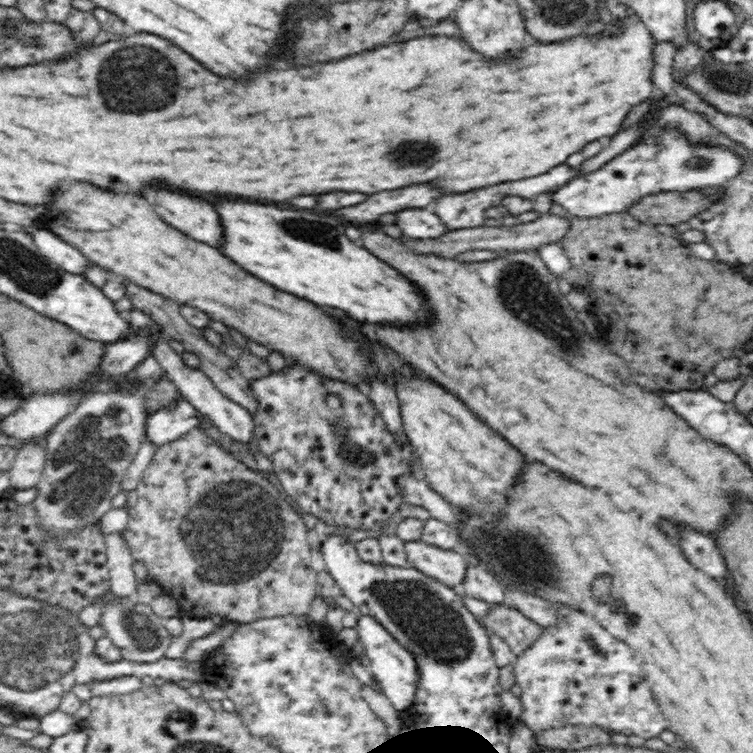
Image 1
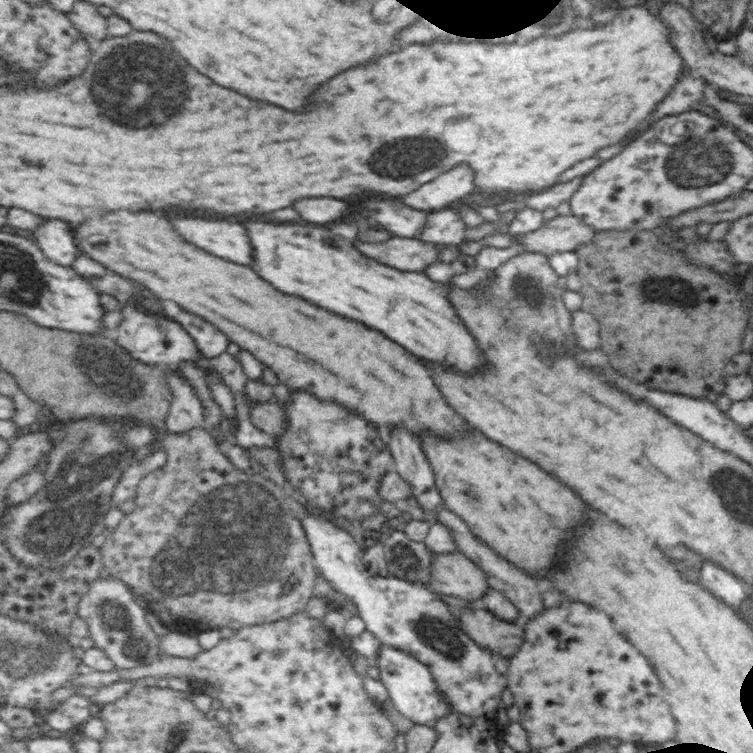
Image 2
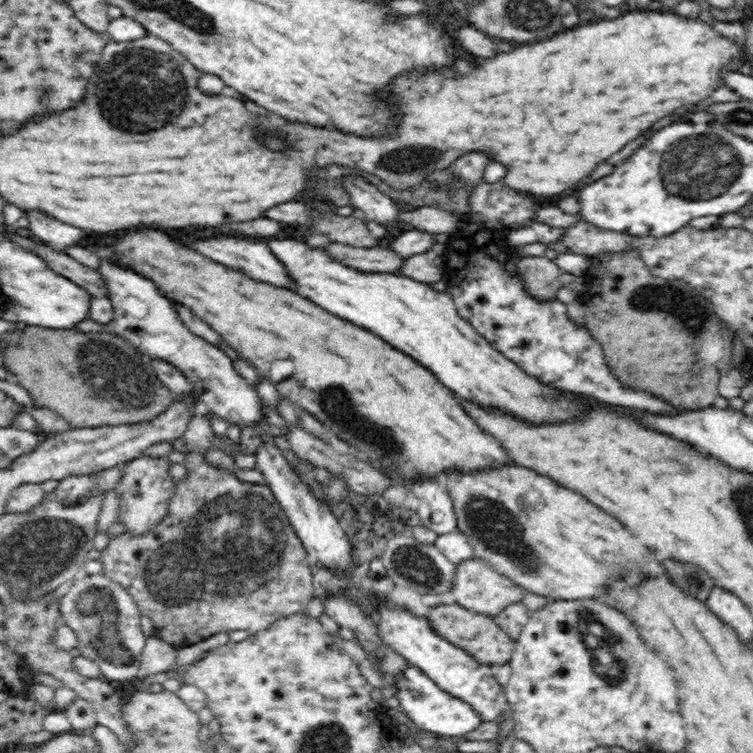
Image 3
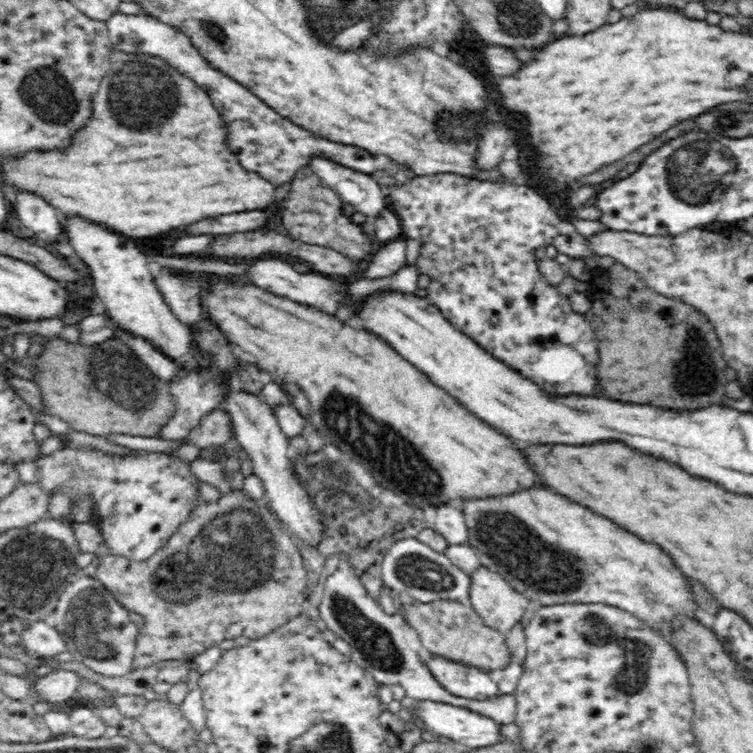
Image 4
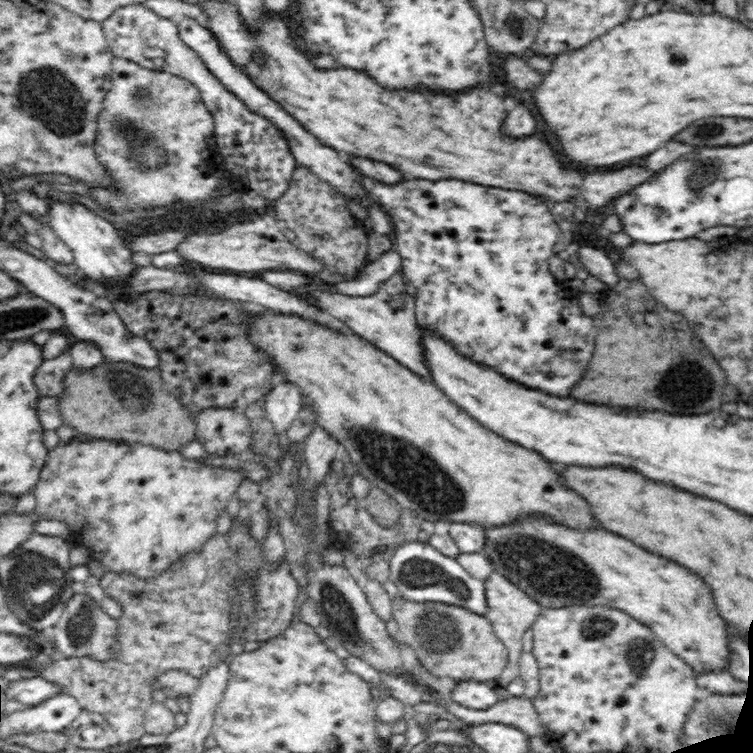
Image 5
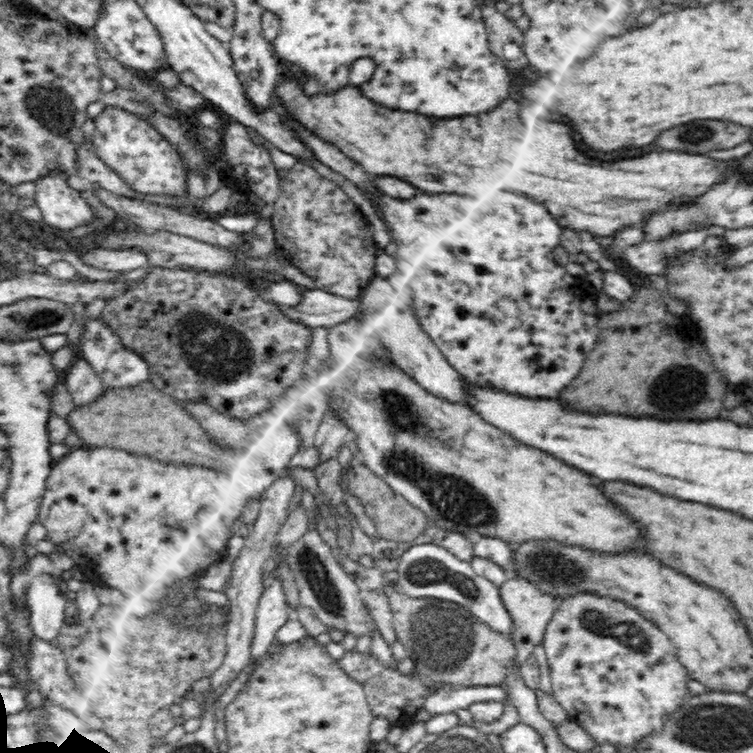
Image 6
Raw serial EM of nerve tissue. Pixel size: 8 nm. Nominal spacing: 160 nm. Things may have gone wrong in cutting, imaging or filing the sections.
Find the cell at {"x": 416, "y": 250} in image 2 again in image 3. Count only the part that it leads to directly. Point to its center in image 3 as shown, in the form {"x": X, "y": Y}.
{"x": 380, "y": 260}

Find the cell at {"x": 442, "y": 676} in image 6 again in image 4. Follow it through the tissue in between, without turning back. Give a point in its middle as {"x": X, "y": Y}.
{"x": 452, "y": 630}

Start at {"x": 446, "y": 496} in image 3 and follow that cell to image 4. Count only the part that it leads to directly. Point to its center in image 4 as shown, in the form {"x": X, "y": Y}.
{"x": 450, "y": 523}

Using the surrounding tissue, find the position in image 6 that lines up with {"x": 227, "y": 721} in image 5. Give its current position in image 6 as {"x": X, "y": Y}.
{"x": 230, "y": 717}

